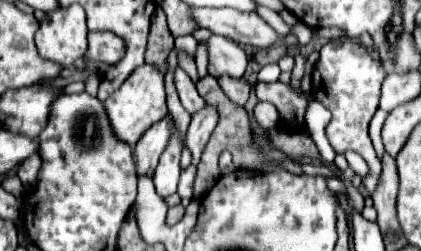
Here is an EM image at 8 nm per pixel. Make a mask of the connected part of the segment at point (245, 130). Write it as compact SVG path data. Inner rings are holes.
M205 76L203 80L199 80L197 90L205 98L205 102L213 104L217 108L217 112L219 112L219 124L213 130L213 134L211 134L207 146L205 146L203 158L201 158L201 180L195 180L195 198L199 200L211 190L211 184L215 184L215 180L217 180L217 158L219 158L219 154L223 150L233 152L233 162L235 162L235 168L239 168L239 170L259 170L263 166L263 162L267 162L269 158L263 156L259 152L259 148L251 142L251 126L249 126L249 116L247 116L245 108L233 104L225 96L225 92L221 90L219 82L213 76Z

